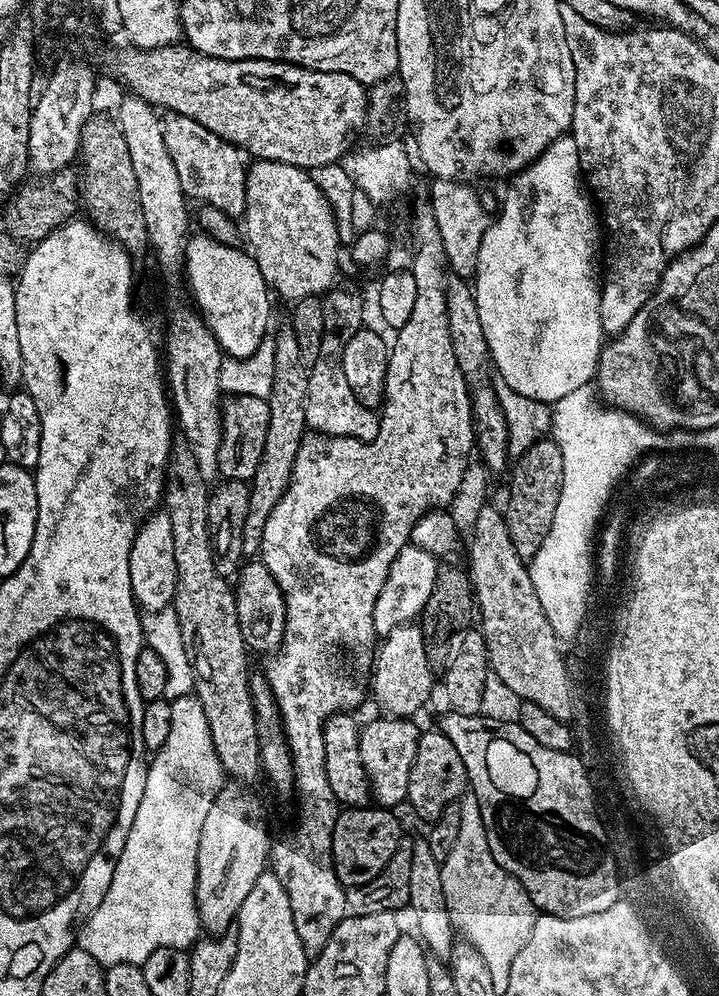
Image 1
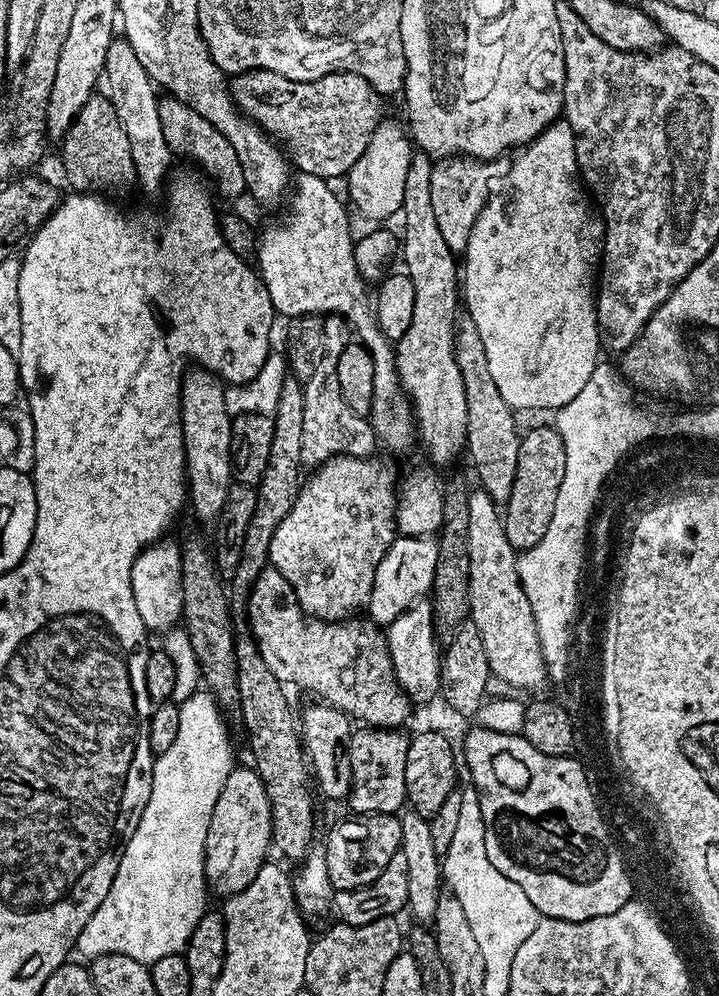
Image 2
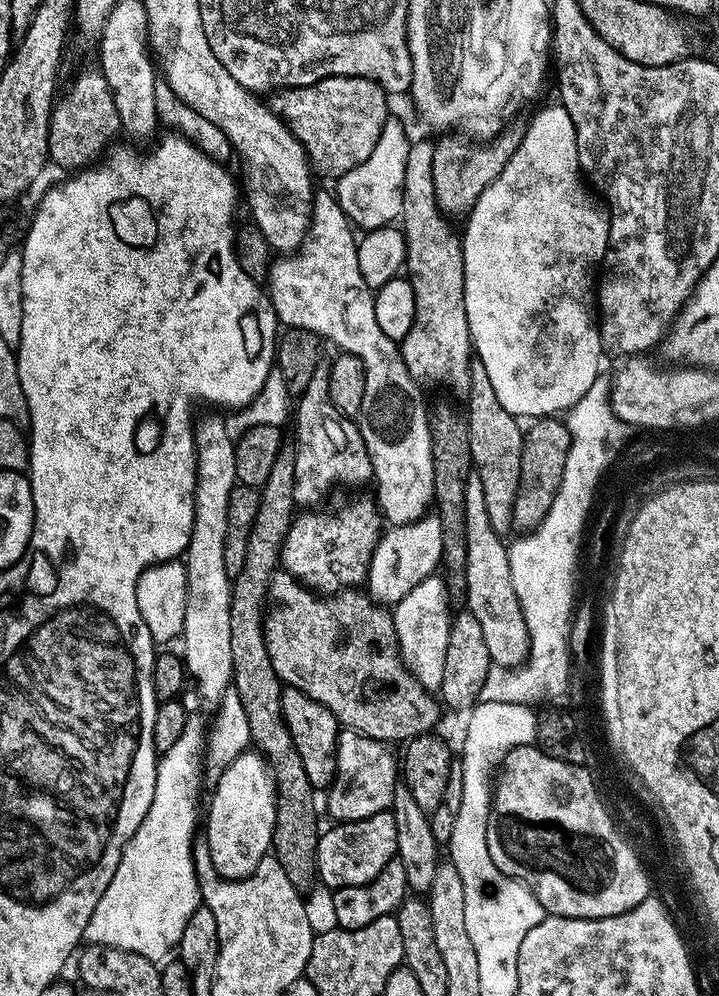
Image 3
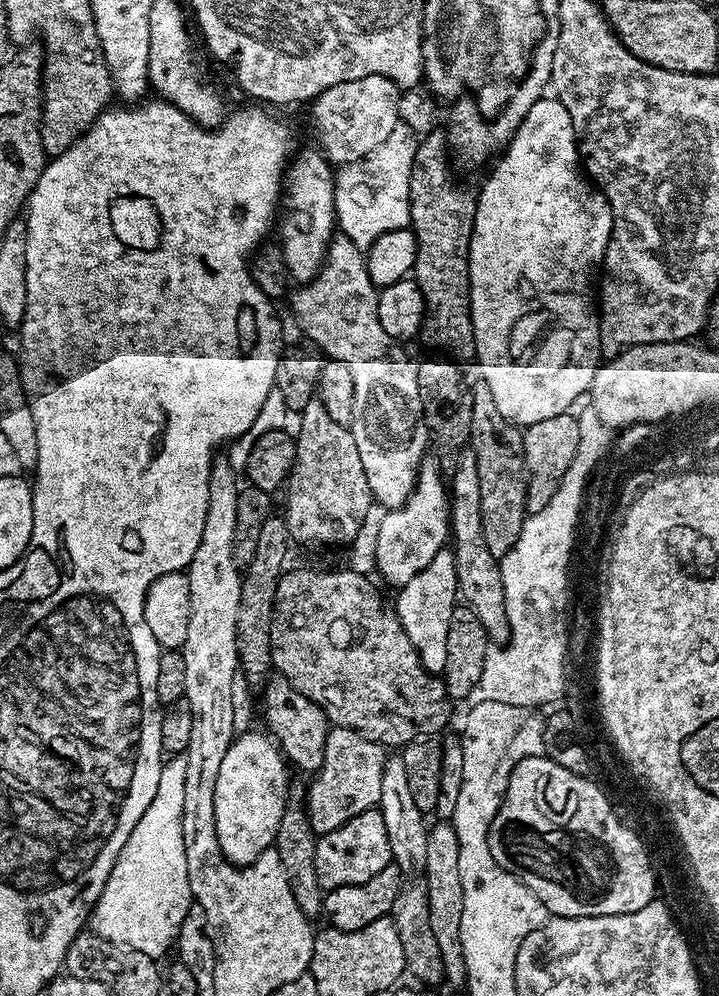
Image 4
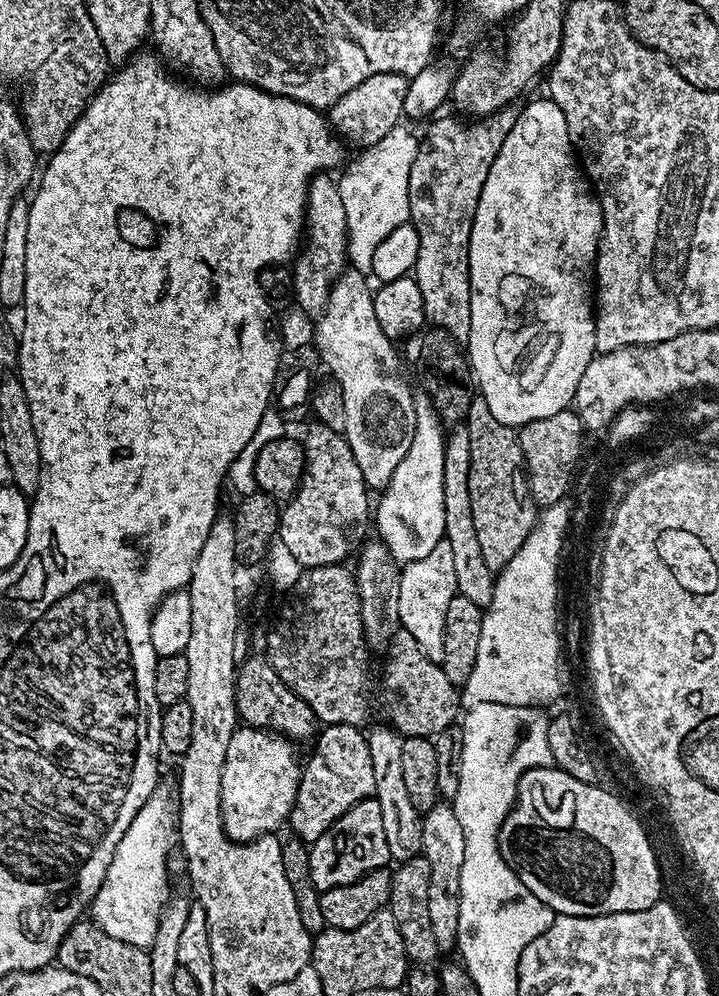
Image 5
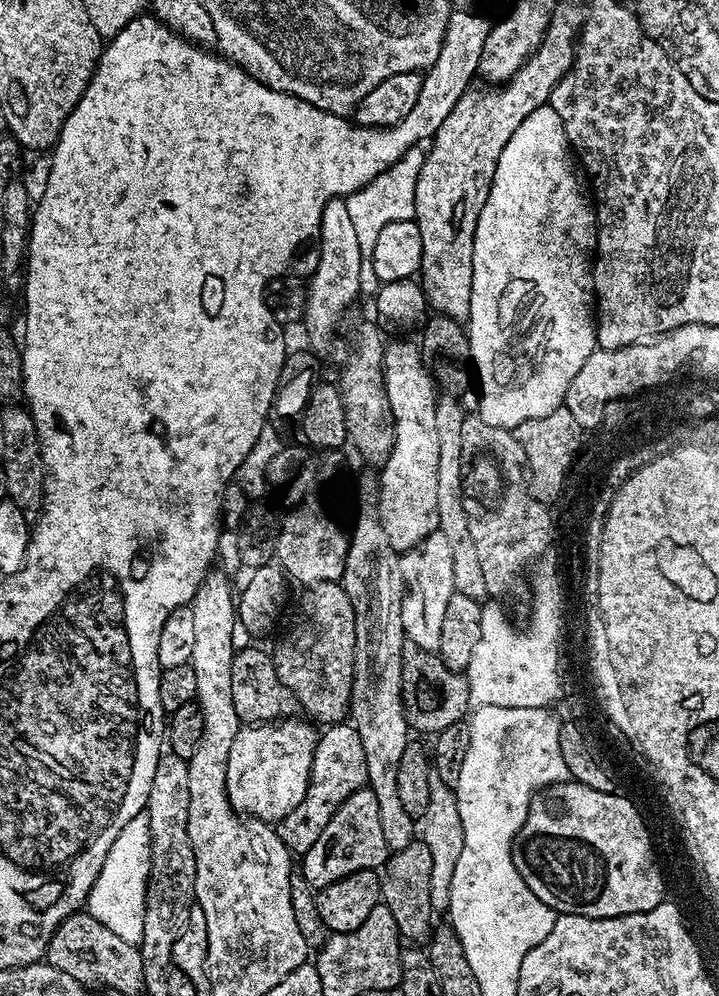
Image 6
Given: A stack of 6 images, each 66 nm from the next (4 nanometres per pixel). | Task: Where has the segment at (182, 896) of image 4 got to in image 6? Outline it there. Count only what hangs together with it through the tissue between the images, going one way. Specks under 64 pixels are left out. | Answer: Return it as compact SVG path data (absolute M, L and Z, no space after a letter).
M147 811L140 812L126 826L122 826L122 834L114 838L114 846L106 854L106 862L102 862L102 870L94 882L86 901L86 910L106 930L118 934L126 942L137 946L142 942L143 914L146 906L148 875L151 872L151 834Z

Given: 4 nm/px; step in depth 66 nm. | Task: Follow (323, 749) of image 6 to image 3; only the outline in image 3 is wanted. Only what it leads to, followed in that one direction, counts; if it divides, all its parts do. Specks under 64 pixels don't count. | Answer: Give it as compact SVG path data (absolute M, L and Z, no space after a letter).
M351 730L341 731L336 743L336 779L327 789L328 812L336 822L346 820L361 820L370 818L379 812L389 811L392 807L392 799L398 787L398 760L392 757L392 752L383 740L375 740L369 736L363 736L361 732Z

